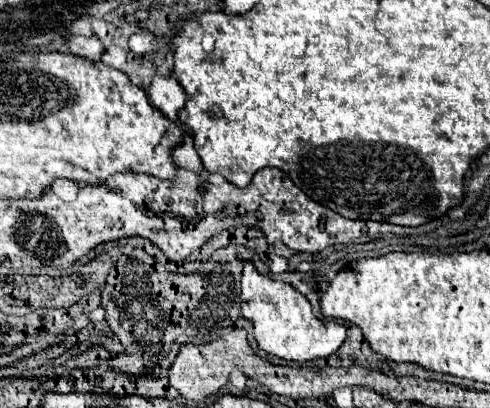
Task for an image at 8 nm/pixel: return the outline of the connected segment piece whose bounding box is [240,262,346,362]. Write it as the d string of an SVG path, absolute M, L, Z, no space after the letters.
M250 262L242 268L242 292L240 292L240 314L242 318L254 324L254 338L258 346L270 356L290 360L290 362L308 362L316 358L326 358L336 352L346 340L346 328L332 320L318 320L312 314L310 302L304 294L296 292L290 284L270 280L254 270Z

